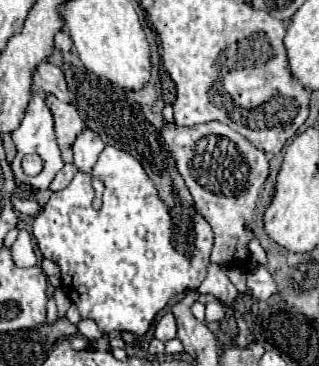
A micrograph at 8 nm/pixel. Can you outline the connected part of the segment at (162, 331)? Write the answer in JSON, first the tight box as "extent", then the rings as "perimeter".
{"extent":[155,312,177,342],"perimeter":[[[165,312],[157,326],[155,326],[155,338],[159,338],[161,342],[167,342],[171,338],[177,336],[177,324],[175,324],[175,316],[171,312]]]}

